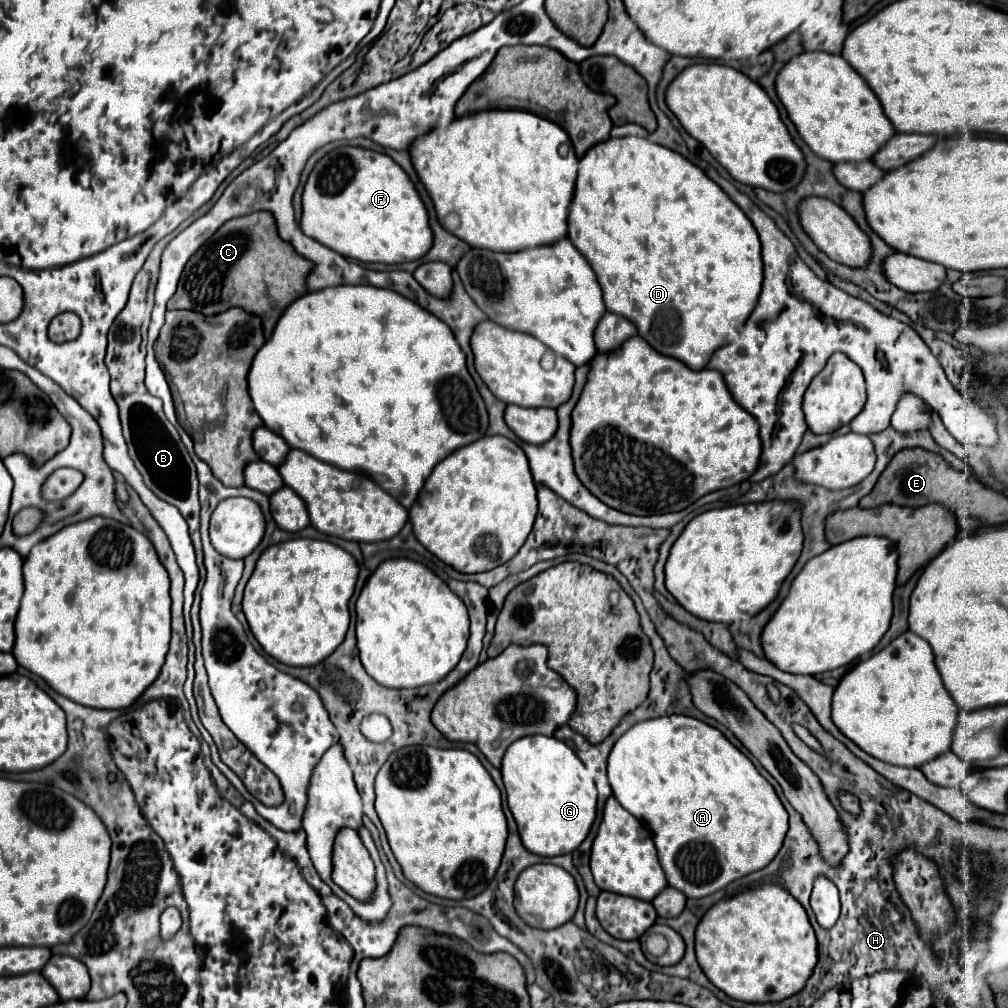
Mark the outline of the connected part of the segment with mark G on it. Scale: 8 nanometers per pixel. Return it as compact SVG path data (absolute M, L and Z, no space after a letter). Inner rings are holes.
M528 736L512 742L502 760L508 806L516 818L522 844L540 856L560 856L576 850L596 818L596 784L576 752L550 736Z

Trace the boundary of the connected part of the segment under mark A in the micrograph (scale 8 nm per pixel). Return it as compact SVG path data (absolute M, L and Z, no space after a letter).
M662 716L638 722L612 748L608 780L616 800L650 830L668 884L688 898L710 896L730 882L762 870L782 848L788 812L772 784L714 726L688 716Z

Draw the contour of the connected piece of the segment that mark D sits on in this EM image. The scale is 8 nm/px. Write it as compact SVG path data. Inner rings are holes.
M610 138L592 146L580 160L576 180L568 238L596 272L608 312L632 320L638 334L660 354L678 358L692 370L702 370L712 352L742 330L758 302L764 264L756 228L698 166L644 138Z

